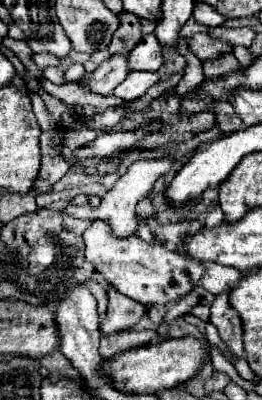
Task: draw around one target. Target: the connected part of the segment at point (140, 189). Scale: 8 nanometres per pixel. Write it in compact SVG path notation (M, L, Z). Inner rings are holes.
M161 156L161 158L151 158L151 160L137 160L133 162L127 172L115 182L115 186L105 194L105 198L101 200L101 206L99 208L89 208L89 204L85 206L65 206L63 212L67 212L69 216L75 216L75 218L81 218L81 220L93 220L93 218L99 218L99 220L105 220L111 224L113 228L113 234L117 234L119 238L123 238L125 234L131 236L135 234L135 226L137 226L137 220L135 220L135 206L137 202L149 198L151 190L153 190L153 184L165 176L171 166L175 164L175 158L173 156Z

